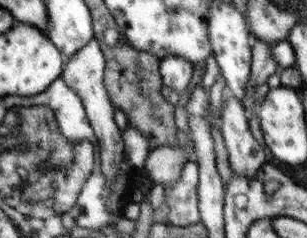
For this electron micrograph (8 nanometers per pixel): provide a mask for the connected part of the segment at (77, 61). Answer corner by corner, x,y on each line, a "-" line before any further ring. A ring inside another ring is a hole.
93,39
81,47
77,53
69,58
69,62
65,65
61,77
64,82
81,98
84,105
87,119
93,128
94,134
98,139
100,147
101,172
105,176
107,182
113,182
115,176
121,174
121,161
124,159
124,139
122,133
117,127
114,118
114,105
111,103
109,94
104,84
104,71
106,70
106,59
100,43

